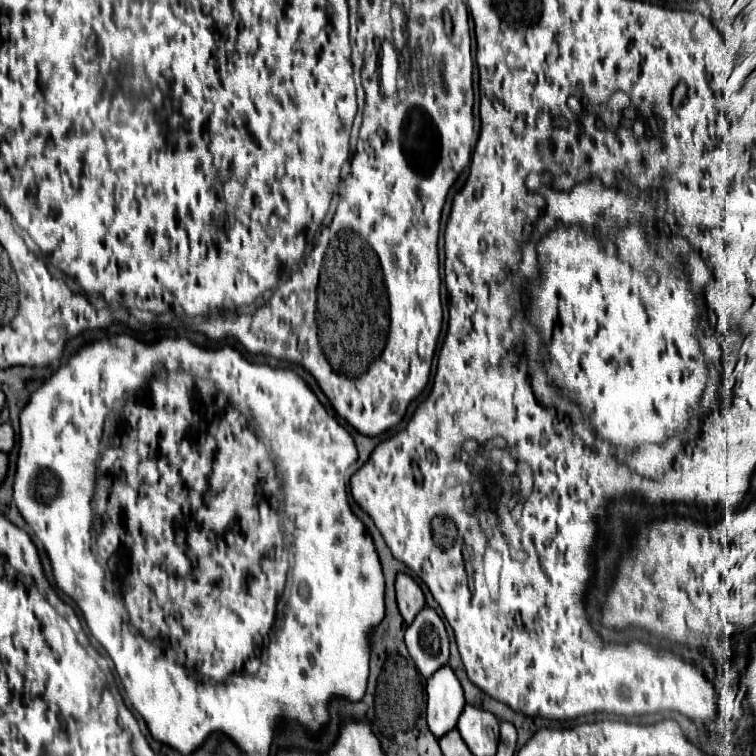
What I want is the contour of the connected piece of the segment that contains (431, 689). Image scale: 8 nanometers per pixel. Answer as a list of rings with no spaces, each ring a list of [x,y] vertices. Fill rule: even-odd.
[[[442,666],[432,678],[428,678],[426,694],[428,728],[436,738],[442,738],[446,732],[456,728],[458,716],[466,704],[460,680],[450,666]]]

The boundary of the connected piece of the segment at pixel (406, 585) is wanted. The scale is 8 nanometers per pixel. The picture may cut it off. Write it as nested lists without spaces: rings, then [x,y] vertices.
[[[398,574],[396,576],[396,598],[398,598],[398,608],[400,608],[404,622],[412,624],[414,616],[424,608],[422,588],[408,574]]]

